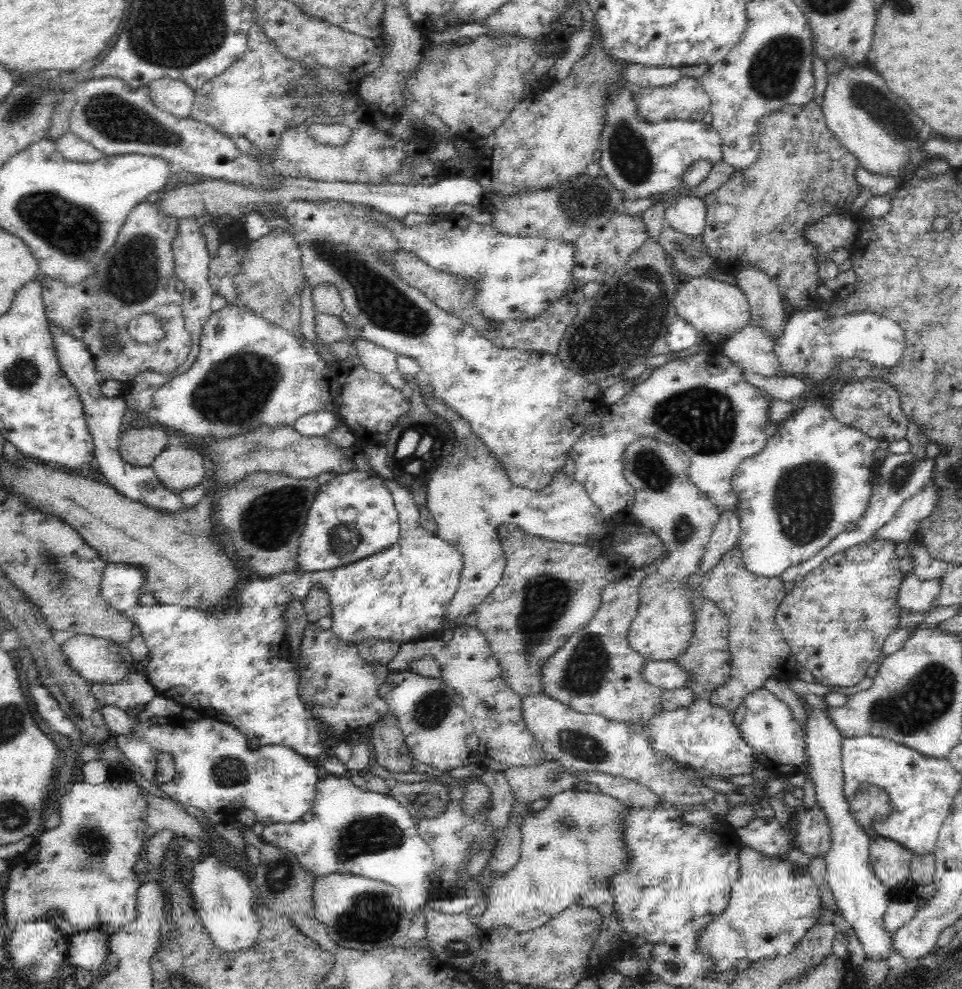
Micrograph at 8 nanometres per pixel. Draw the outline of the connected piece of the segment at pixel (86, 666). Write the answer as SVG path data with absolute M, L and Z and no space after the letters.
M75 634L61 646L67 663L90 684L120 684L133 670L132 661L106 638Z

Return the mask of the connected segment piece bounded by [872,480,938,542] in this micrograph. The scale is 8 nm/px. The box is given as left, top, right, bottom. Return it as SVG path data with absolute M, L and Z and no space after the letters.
M934 481L922 486L914 496L904 500L894 516L882 527L879 528L873 538L882 540L893 540L894 542L906 542L911 540L912 535L916 534L920 522L926 516L932 514L937 502L938 485Z

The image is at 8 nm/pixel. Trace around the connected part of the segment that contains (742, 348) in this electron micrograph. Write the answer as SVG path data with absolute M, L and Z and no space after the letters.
M748 322L739 331L734 334L734 338L730 338L728 342L720 345L720 348L724 350L724 355L730 358L736 366L740 366L742 370L754 370L754 373L764 378L780 374L780 363L776 353L776 349L780 344L773 343L764 330L760 329L760 326L754 326L751 322Z

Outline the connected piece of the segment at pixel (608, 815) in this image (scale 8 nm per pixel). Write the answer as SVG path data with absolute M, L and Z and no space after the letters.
M574 789L560 791L549 798L549 804L541 812L532 811L532 814L525 818L521 829L521 858L516 865L506 871L503 875L495 874L491 875L489 882L486 886L485 903L483 905L484 912L475 921L479 927L480 932L487 932L490 929L495 929L498 926L506 926L517 932L528 932L528 930L536 929L538 926L547 924L552 916L556 916L560 912L563 912L564 908L571 905L580 905L584 907L592 907L600 913L602 917L602 924L600 924L598 938L596 939L595 945L592 947L589 958L589 966L596 966L598 962L608 962L608 952L615 950L625 950L630 947L630 935L624 931L623 926L620 926L620 922L616 921L616 916L612 913L614 910L614 897L611 892L611 877L612 874L622 870L626 860L628 860L628 852L624 848L624 840L622 838L622 820L621 815L627 810L623 804L620 804L615 797L611 797L602 794L600 790L590 789L586 791L574 791Z

